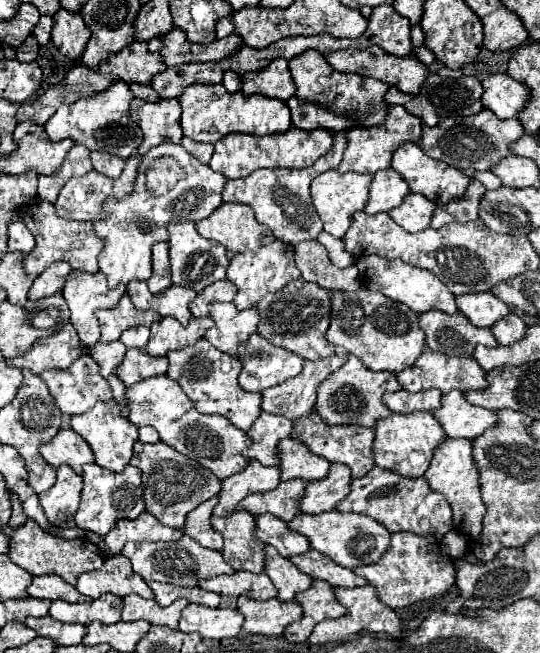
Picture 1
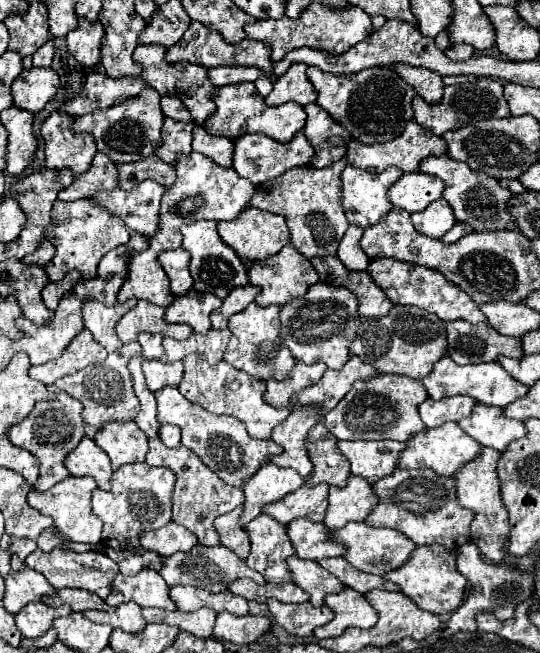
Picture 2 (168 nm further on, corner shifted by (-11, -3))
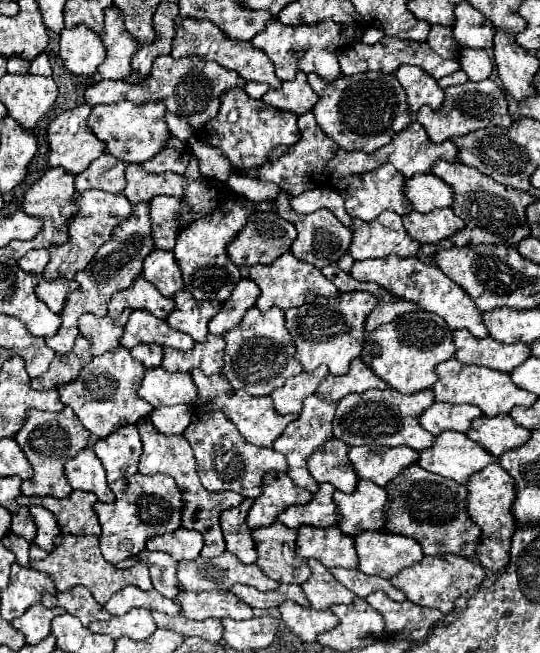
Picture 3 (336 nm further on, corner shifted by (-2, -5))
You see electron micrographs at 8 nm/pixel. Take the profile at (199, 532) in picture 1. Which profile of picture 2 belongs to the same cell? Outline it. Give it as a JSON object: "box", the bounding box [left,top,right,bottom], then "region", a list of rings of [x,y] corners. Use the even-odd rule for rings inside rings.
{"box":[214,506,248,558],"region":[[[242,506],[234,508],[228,514],[222,514],[214,520],[214,528],[220,534],[220,544],[230,548],[238,558],[246,558],[248,556],[248,534],[244,534],[238,518],[240,518],[240,510]]]}

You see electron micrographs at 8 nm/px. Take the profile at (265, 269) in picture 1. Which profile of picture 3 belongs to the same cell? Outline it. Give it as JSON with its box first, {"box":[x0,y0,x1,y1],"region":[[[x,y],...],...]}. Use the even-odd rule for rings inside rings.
{"box":[249,252,339,312],"region":[[[285,252],[269,266],[253,266],[249,270],[249,278],[261,288],[261,296],[257,300],[257,308],[261,312],[267,312],[273,306],[281,308],[281,310],[289,310],[289,308],[295,308],[301,304],[315,302],[319,296],[323,296],[323,298],[339,296],[339,290],[335,288],[335,284],[331,280],[327,280],[319,268],[315,268],[303,260],[297,260],[291,252]]]}

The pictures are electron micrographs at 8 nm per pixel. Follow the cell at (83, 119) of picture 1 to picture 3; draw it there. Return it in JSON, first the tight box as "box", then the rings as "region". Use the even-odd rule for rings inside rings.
{"box":[89,102,171,164],"region":[[[117,102],[117,104],[101,104],[95,106],[89,120],[89,128],[95,132],[95,136],[105,142],[105,152],[119,156],[127,164],[143,164],[145,160],[151,160],[155,154],[159,154],[167,140],[171,138],[171,132],[165,124],[165,104],[163,102],[151,102],[151,104],[133,104],[133,102]]]}

